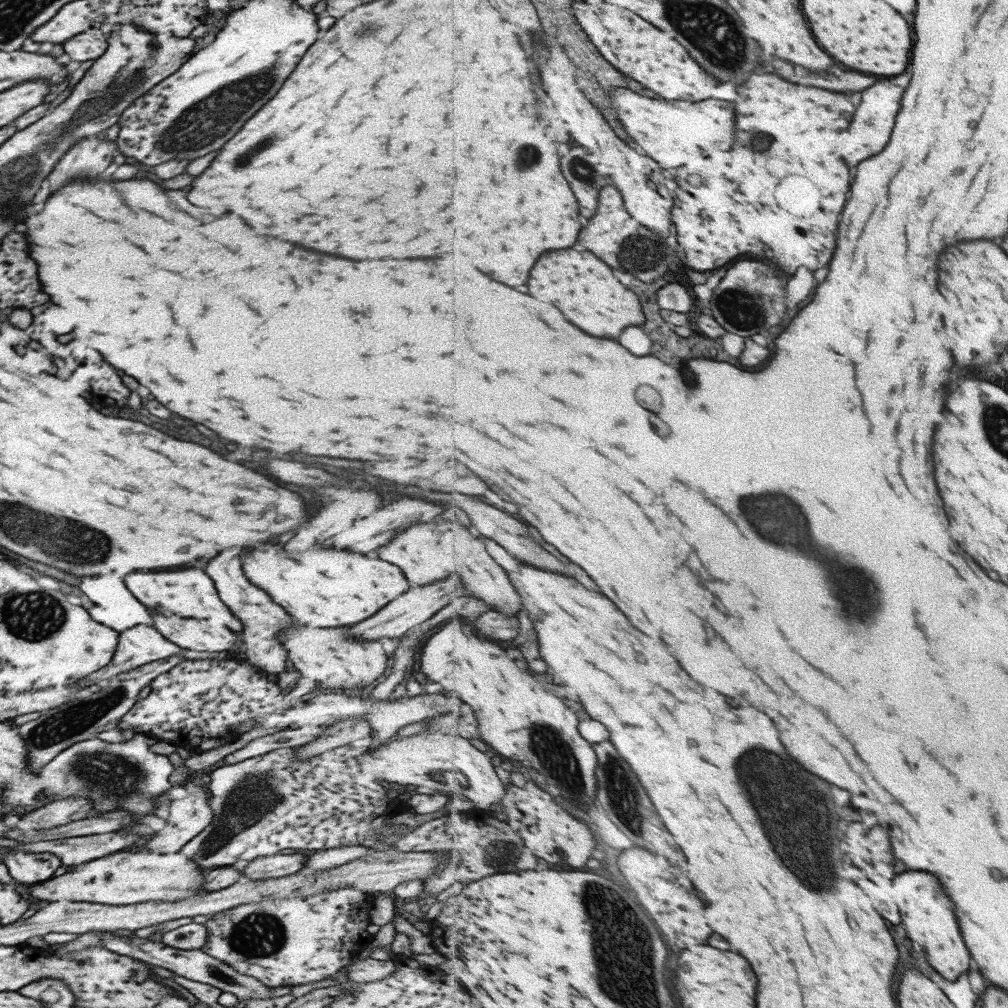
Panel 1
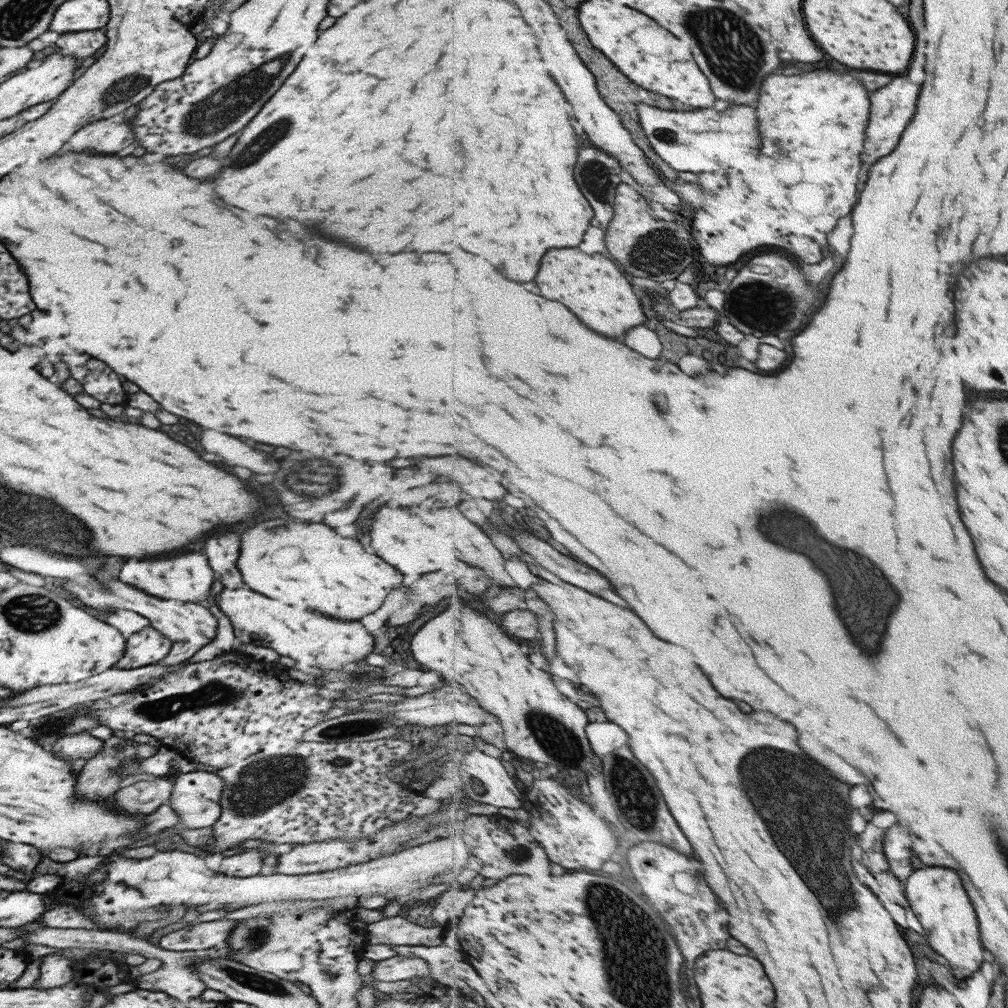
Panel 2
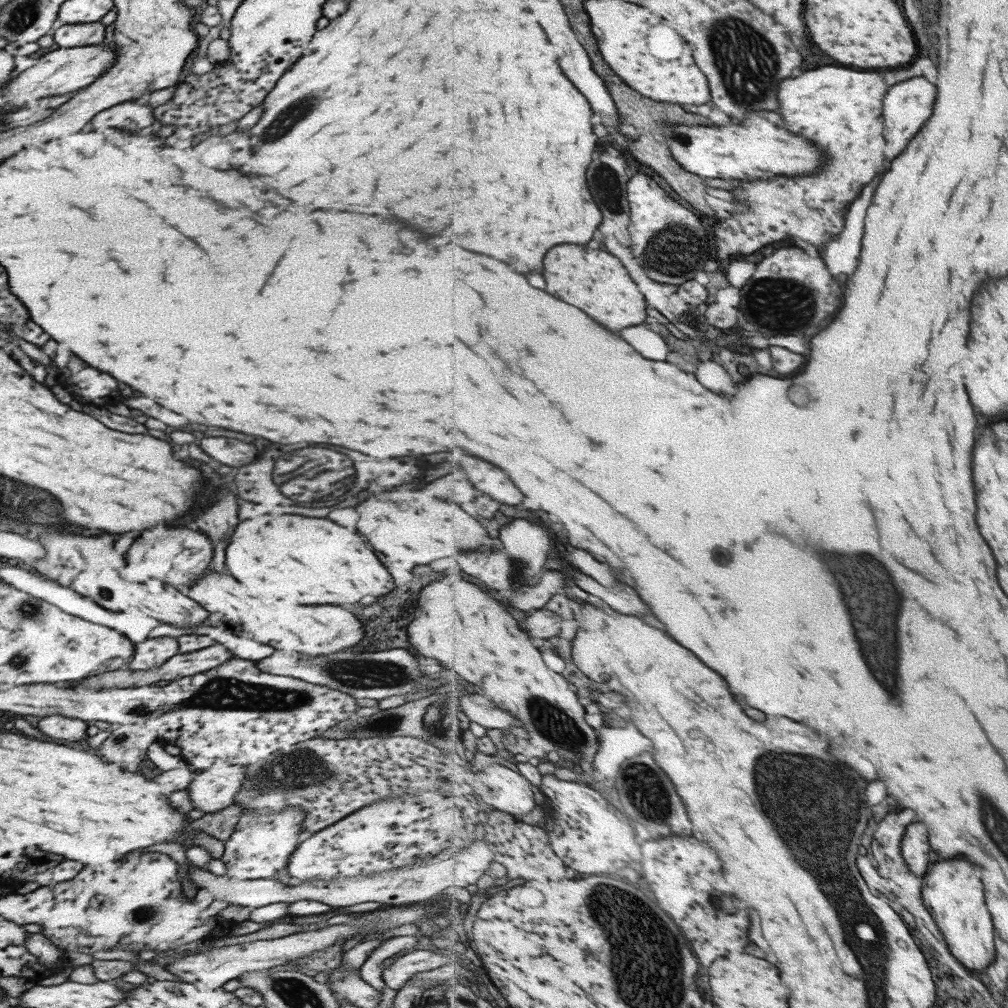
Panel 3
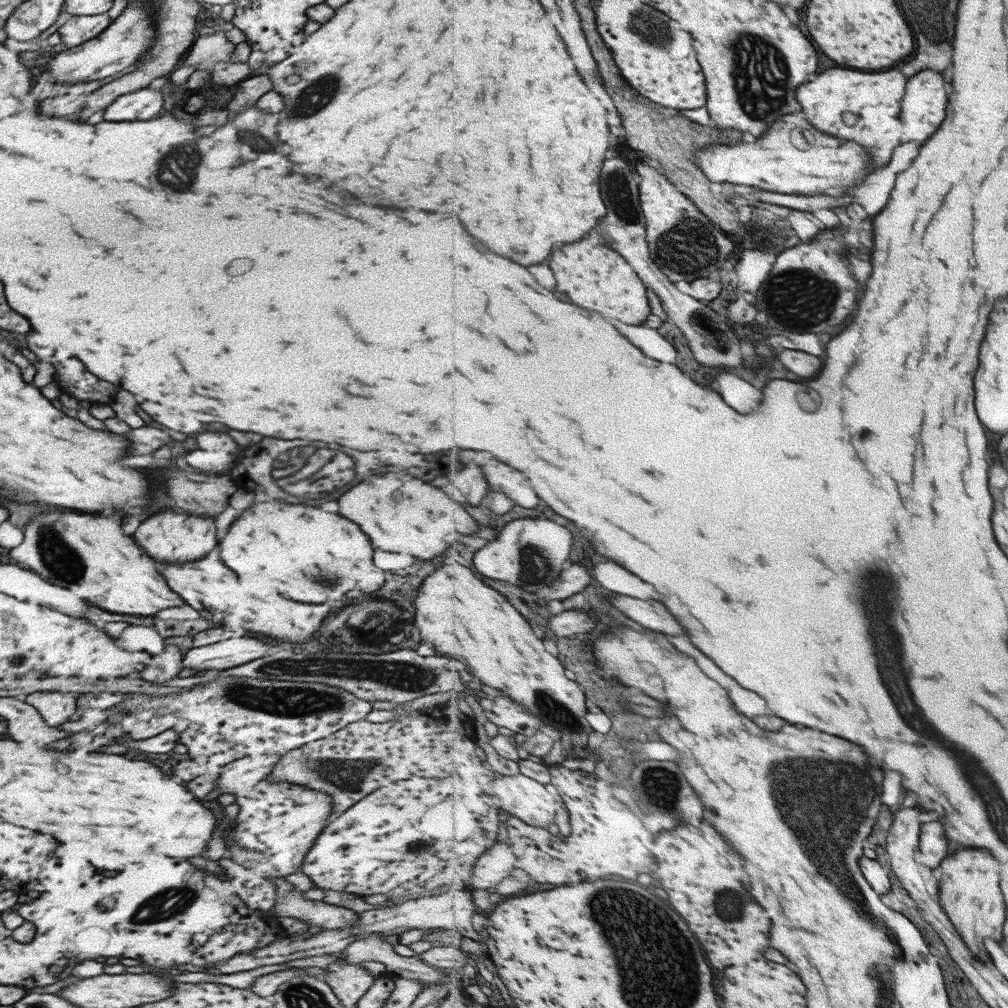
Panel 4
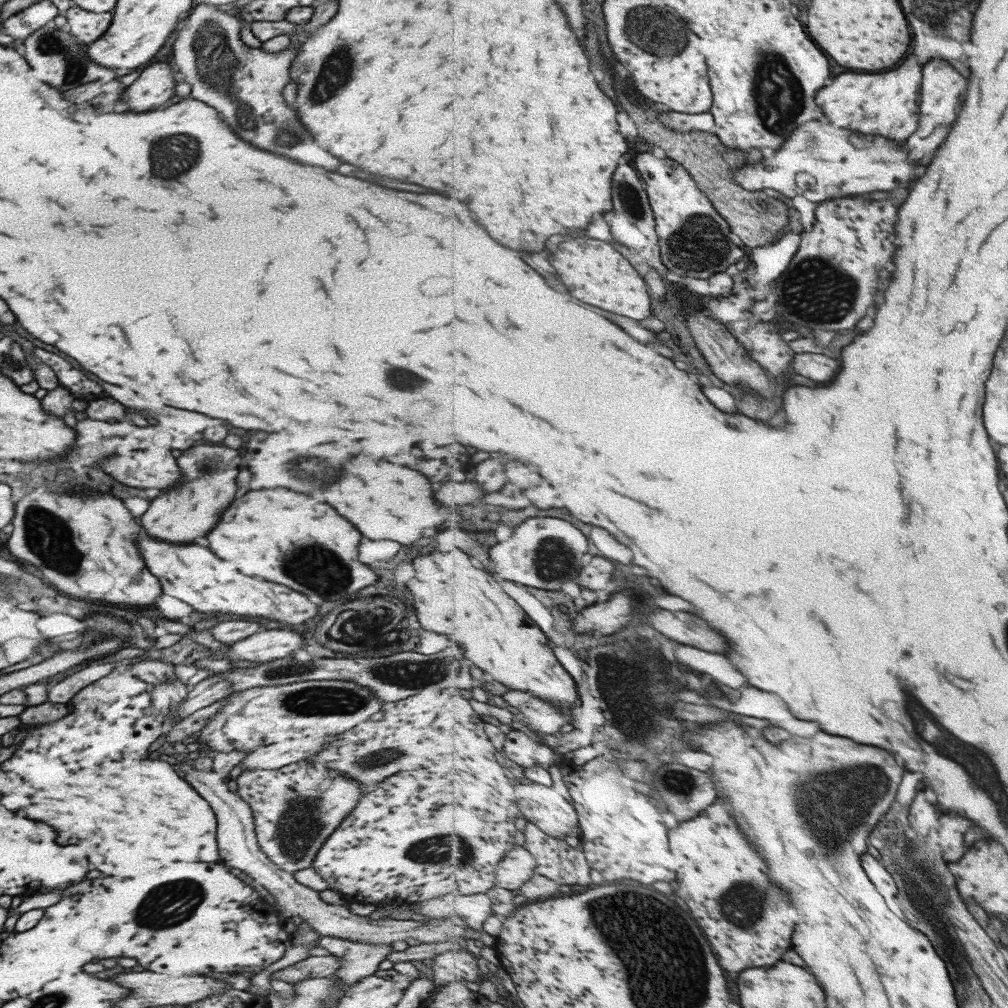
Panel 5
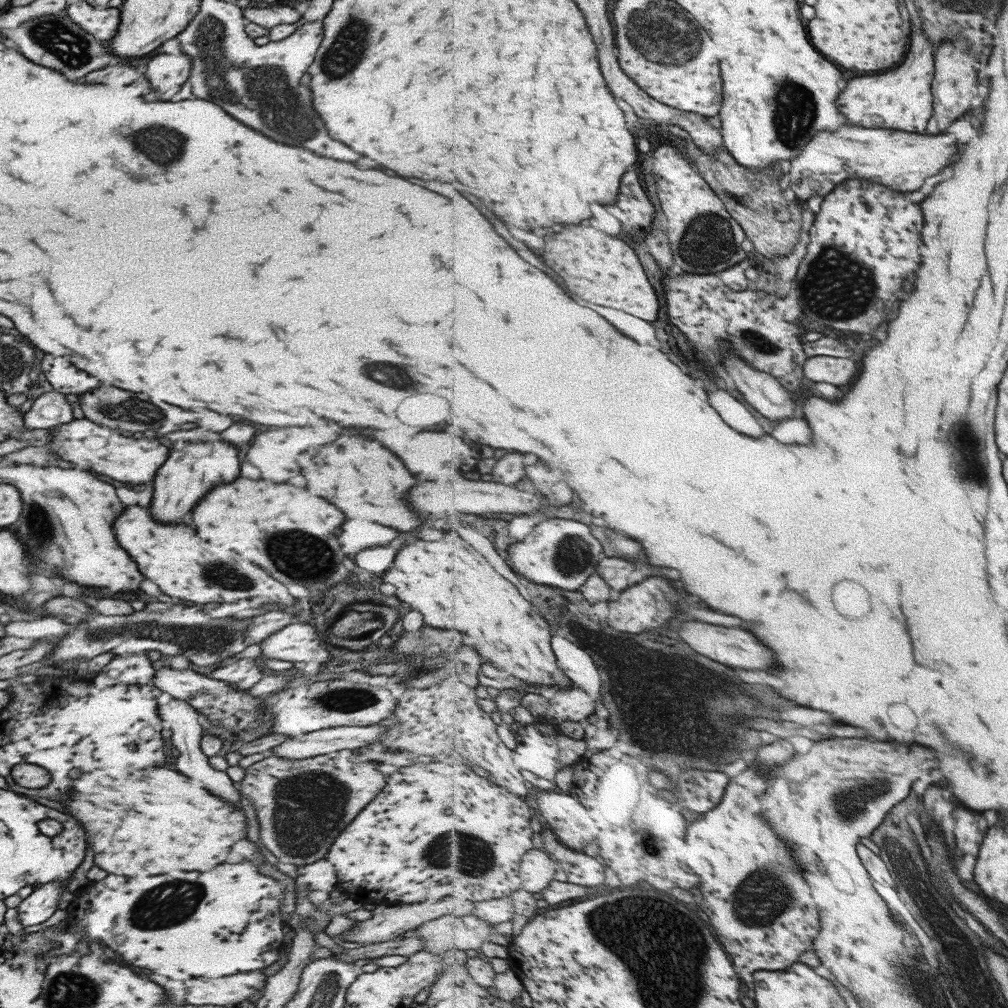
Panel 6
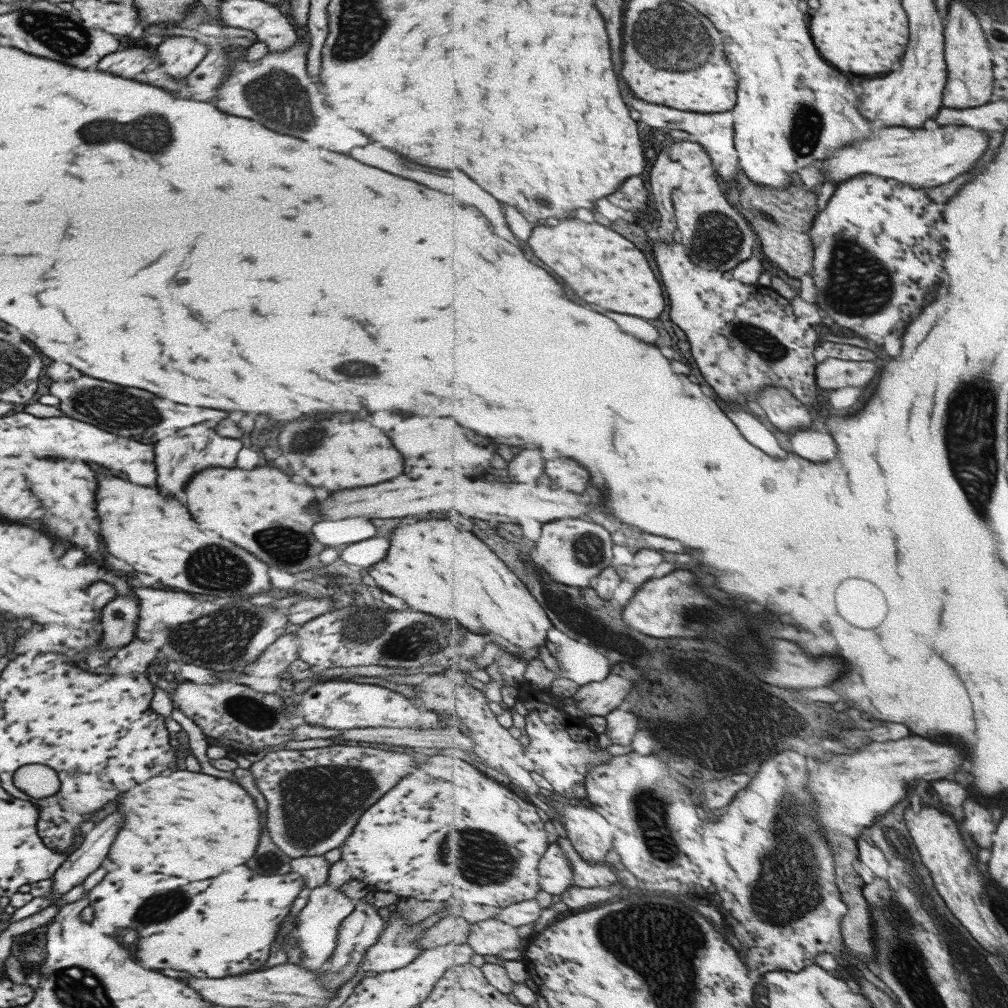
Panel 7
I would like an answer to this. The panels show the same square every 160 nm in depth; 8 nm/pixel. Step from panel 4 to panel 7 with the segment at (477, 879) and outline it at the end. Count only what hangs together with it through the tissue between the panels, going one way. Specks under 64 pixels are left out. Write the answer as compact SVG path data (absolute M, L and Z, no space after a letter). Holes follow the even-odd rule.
M558 842L549 848L540 864L542 890L561 895L574 886L575 873L572 862Z

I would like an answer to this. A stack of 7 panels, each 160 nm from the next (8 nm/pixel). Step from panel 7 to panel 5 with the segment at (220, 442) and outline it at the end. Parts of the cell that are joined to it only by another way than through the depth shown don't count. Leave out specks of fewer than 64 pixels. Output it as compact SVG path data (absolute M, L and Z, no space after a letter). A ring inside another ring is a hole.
M193 446L183 450L177 458L181 480L151 500L147 512L141 516L141 528L157 540L175 544L205 536L213 528L213 522L217 522L217 514L233 498L239 462L237 450L225 446Z

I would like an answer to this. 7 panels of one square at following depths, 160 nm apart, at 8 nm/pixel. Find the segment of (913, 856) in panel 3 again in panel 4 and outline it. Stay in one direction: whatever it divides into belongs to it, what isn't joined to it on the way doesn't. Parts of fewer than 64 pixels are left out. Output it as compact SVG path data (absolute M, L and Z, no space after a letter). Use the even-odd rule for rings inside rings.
M941 822L923 824L920 849L927 866L937 868L949 856L949 838Z

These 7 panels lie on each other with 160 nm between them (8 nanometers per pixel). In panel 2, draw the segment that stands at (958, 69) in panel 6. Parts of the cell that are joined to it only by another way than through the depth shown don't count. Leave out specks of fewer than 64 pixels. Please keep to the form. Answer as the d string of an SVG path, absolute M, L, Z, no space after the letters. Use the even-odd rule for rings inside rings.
M907 76L895 78L893 84L875 90L871 95L871 116L869 116L869 142L865 142L863 152L880 150L880 146L899 146L906 128L912 124L918 110L921 84L911 82Z

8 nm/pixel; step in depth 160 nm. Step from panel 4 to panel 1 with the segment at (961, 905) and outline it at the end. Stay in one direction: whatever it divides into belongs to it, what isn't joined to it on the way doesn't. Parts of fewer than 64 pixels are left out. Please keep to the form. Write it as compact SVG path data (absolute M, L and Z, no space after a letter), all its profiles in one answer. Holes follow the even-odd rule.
M905 872L905 874L899 874L895 878L895 902L899 904L901 908L901 916L903 916L903 926L907 928L907 934L913 942L919 942L927 954L929 954L929 962L933 964L933 968L937 968L947 980L957 980L959 977L964 976L971 969L971 952L967 948L967 943L965 942L960 920L958 919L958 914L956 913L956 904L949 898L949 895L939 878L931 872Z

